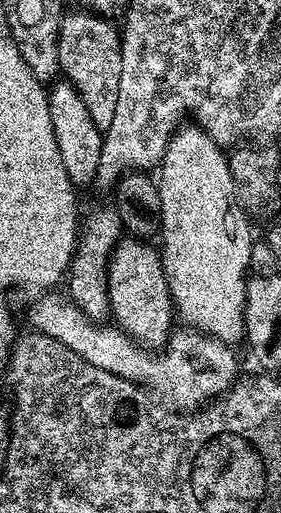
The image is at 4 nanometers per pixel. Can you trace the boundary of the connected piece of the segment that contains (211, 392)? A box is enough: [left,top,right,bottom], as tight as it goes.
[28,291,237,411]

